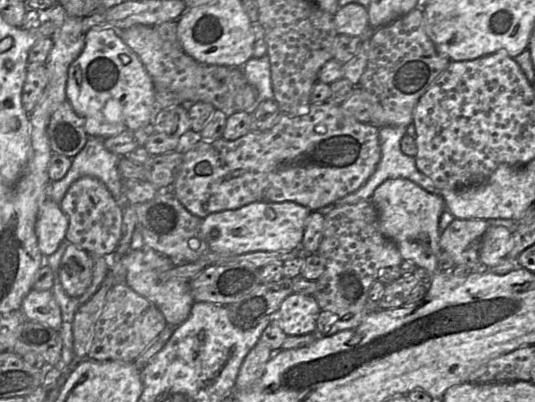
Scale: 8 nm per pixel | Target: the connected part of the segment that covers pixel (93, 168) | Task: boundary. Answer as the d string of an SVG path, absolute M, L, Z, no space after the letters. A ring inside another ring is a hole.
M88 137L84 148L72 158L72 166L67 174L58 181L51 181L48 198L60 204L67 190L76 180L84 176L92 176L106 185L122 207L127 204L122 190L123 178L118 170L121 156L107 150L104 139L106 138Z

